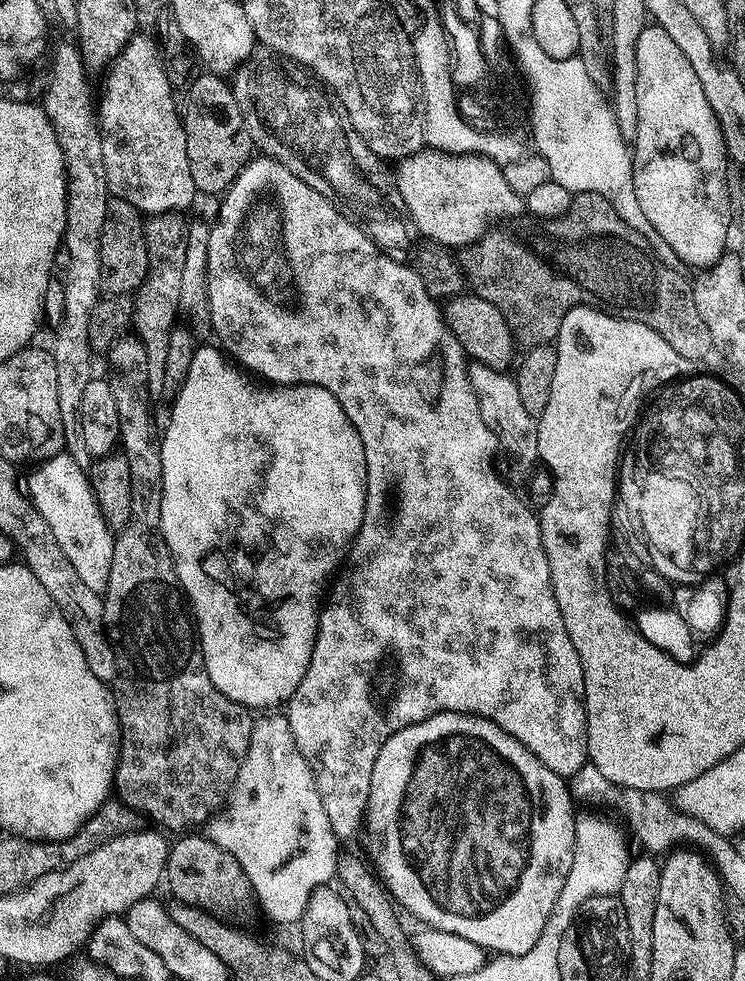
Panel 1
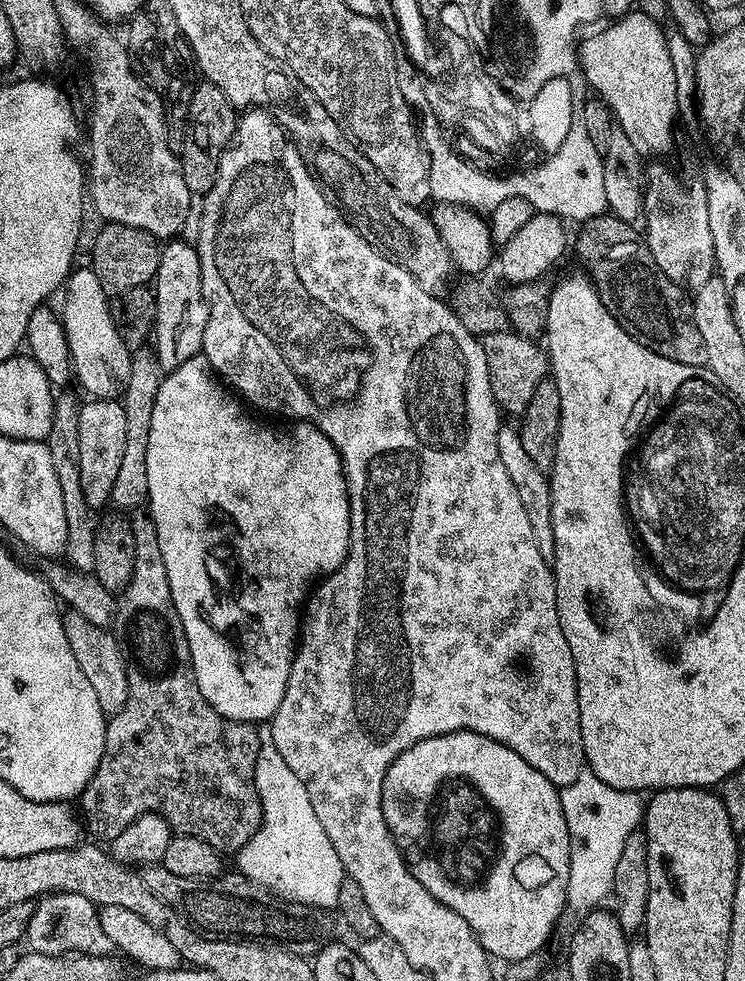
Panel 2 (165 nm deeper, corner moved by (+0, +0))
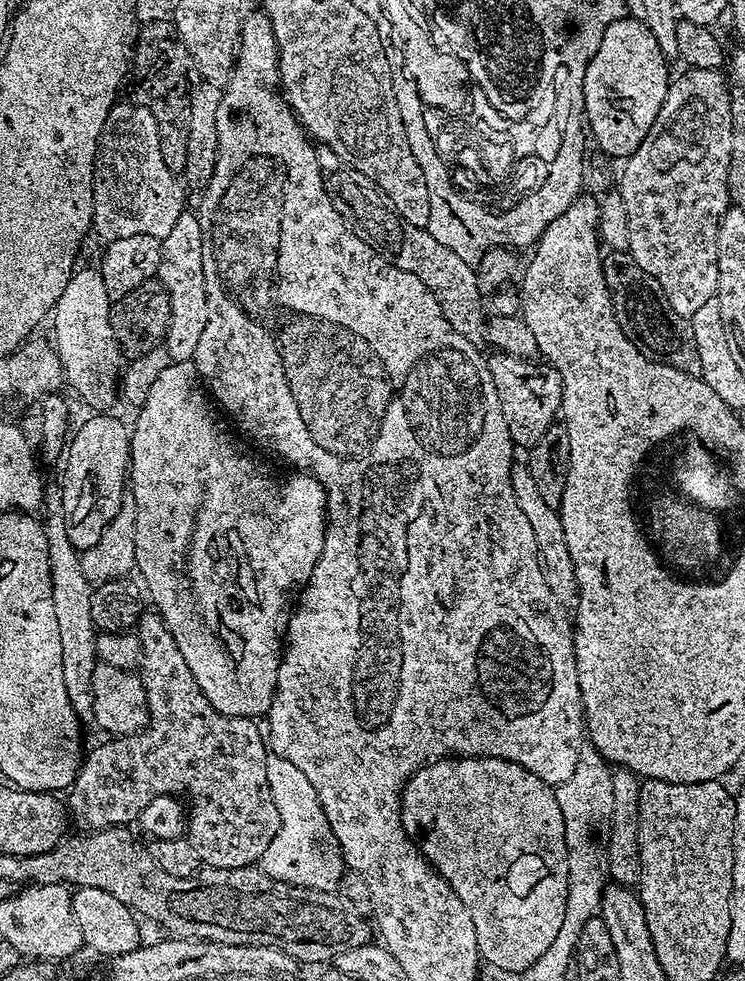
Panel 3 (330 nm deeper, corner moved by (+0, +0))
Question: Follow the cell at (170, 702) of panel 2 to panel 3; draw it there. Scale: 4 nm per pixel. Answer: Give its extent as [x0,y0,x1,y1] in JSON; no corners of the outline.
[67,610,280,868]

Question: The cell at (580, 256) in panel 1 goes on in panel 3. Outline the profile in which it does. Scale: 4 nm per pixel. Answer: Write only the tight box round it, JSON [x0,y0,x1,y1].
[604,251,702,377]

